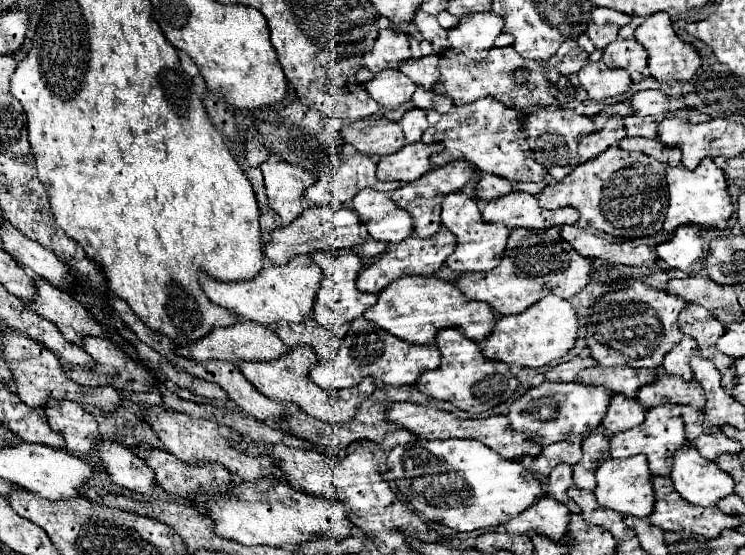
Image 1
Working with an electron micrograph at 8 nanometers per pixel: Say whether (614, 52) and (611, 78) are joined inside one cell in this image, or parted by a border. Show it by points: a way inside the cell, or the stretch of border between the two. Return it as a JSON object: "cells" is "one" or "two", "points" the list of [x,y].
{"cells":"two","points":[[602,60],[603,63],[607,65],[607,67],[621,68],[627,70],[630,74]]}

